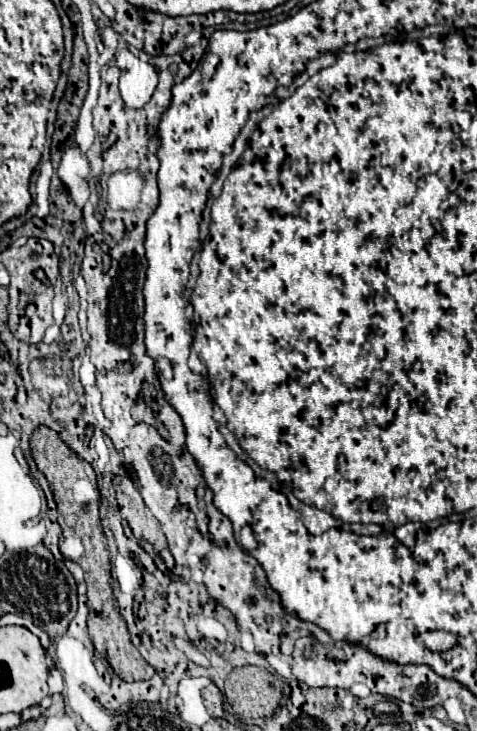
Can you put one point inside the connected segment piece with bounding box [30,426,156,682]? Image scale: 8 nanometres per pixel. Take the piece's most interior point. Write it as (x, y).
(73, 482)

